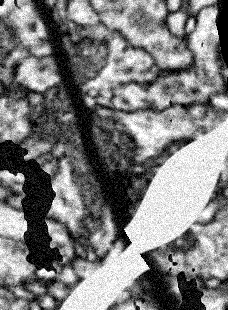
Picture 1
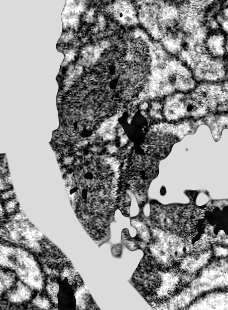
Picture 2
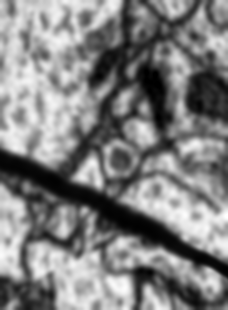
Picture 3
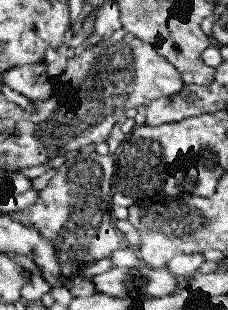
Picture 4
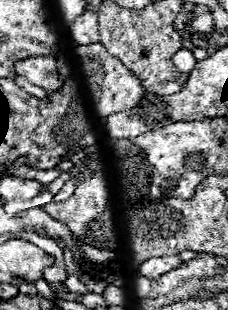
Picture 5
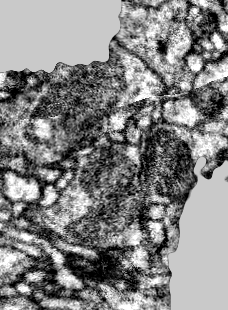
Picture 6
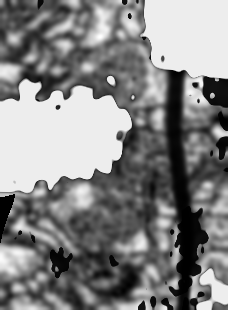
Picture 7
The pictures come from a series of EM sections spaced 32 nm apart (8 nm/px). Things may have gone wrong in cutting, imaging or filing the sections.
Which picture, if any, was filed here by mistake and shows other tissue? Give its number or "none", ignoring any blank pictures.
3

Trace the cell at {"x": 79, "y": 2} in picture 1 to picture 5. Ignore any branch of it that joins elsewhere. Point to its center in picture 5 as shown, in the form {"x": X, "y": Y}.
{"x": 85, "y": 29}

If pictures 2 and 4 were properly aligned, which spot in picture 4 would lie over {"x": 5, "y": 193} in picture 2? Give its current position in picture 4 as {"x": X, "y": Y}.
{"x": 35, "y": 170}

